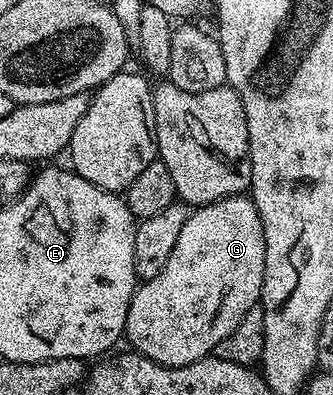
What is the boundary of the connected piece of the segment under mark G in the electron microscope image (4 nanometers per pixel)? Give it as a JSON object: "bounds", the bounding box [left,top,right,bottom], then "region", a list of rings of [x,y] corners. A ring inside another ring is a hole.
{"bounds":[124,196,265,367],"region":[[[252,196],[225,197],[221,201],[216,201],[210,205],[194,208],[190,212],[187,223],[183,223],[183,231],[179,231],[179,240],[175,243],[175,251],[171,251],[171,259],[167,259],[167,267],[163,267],[163,271],[159,271],[159,275],[155,275],[155,279],[141,281],[137,290],[133,292],[131,307],[127,311],[127,323],[124,332],[127,341],[129,337],[128,348],[141,353],[155,363],[170,365],[171,367],[190,365],[196,361],[201,361],[204,357],[210,356],[213,348],[219,343],[219,339],[227,339],[227,335],[231,335],[231,331],[235,331],[239,319],[243,319],[243,315],[247,315],[247,311],[251,311],[251,307],[260,302],[264,278],[265,240],[263,239],[263,223],[259,219],[259,211],[255,207]]]}

